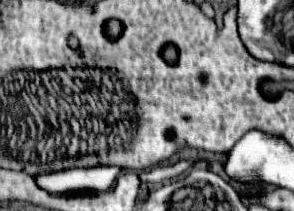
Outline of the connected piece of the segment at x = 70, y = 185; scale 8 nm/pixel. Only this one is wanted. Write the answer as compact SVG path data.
M99 165L95 169L67 169L63 173L45 173L35 177L35 181L43 189L49 189L49 193L97 193L99 189L111 189L119 173L119 167Z

